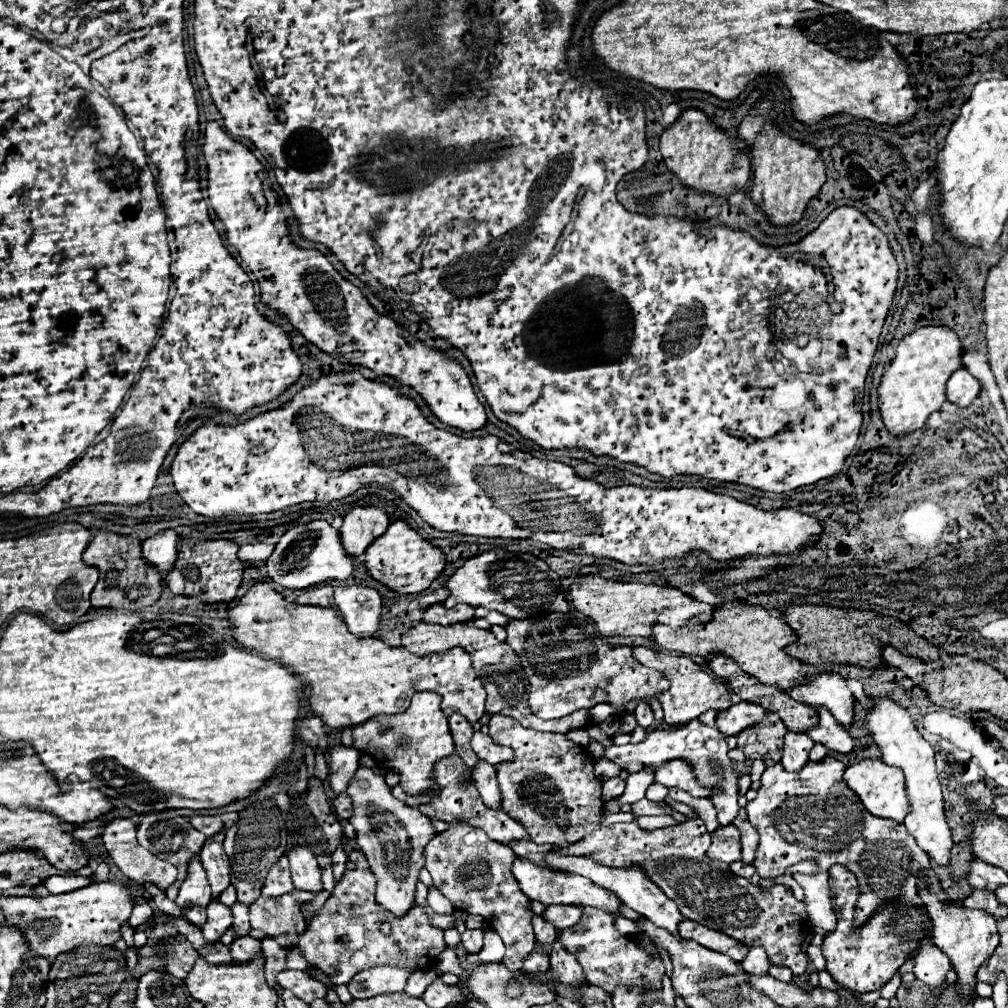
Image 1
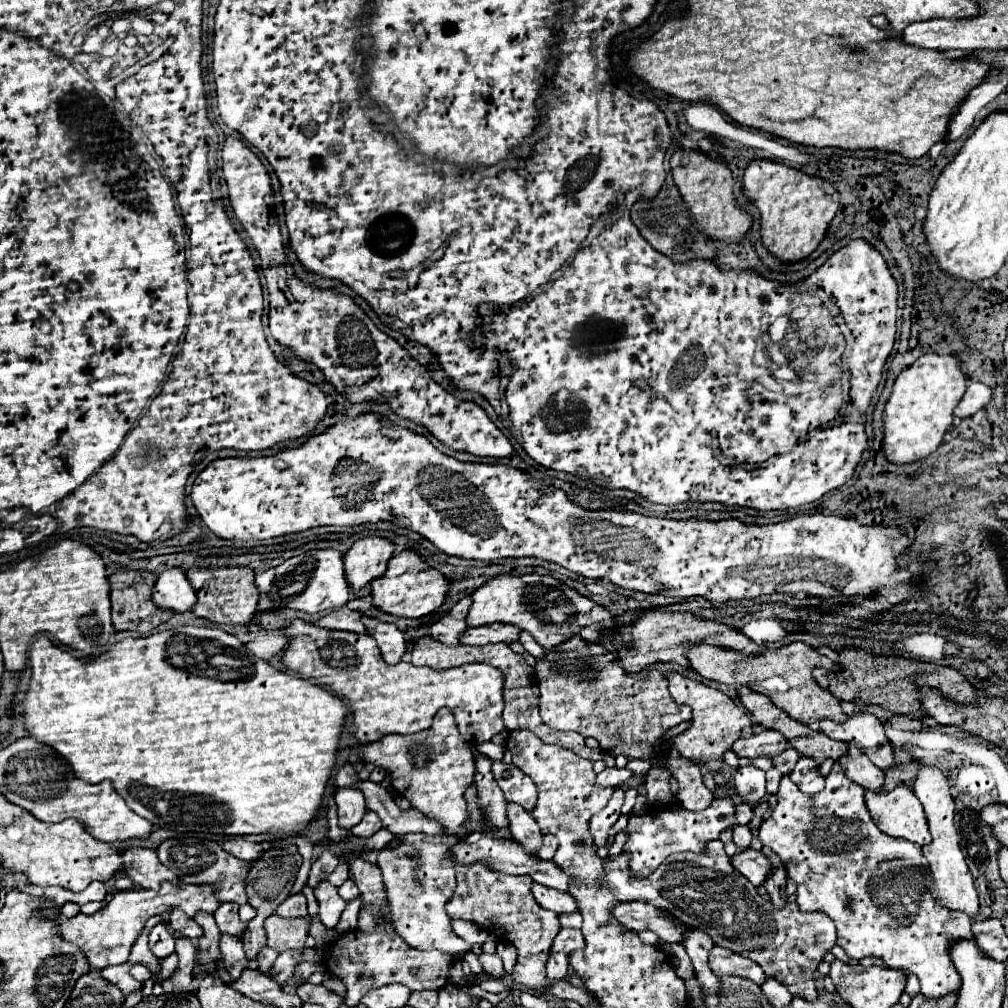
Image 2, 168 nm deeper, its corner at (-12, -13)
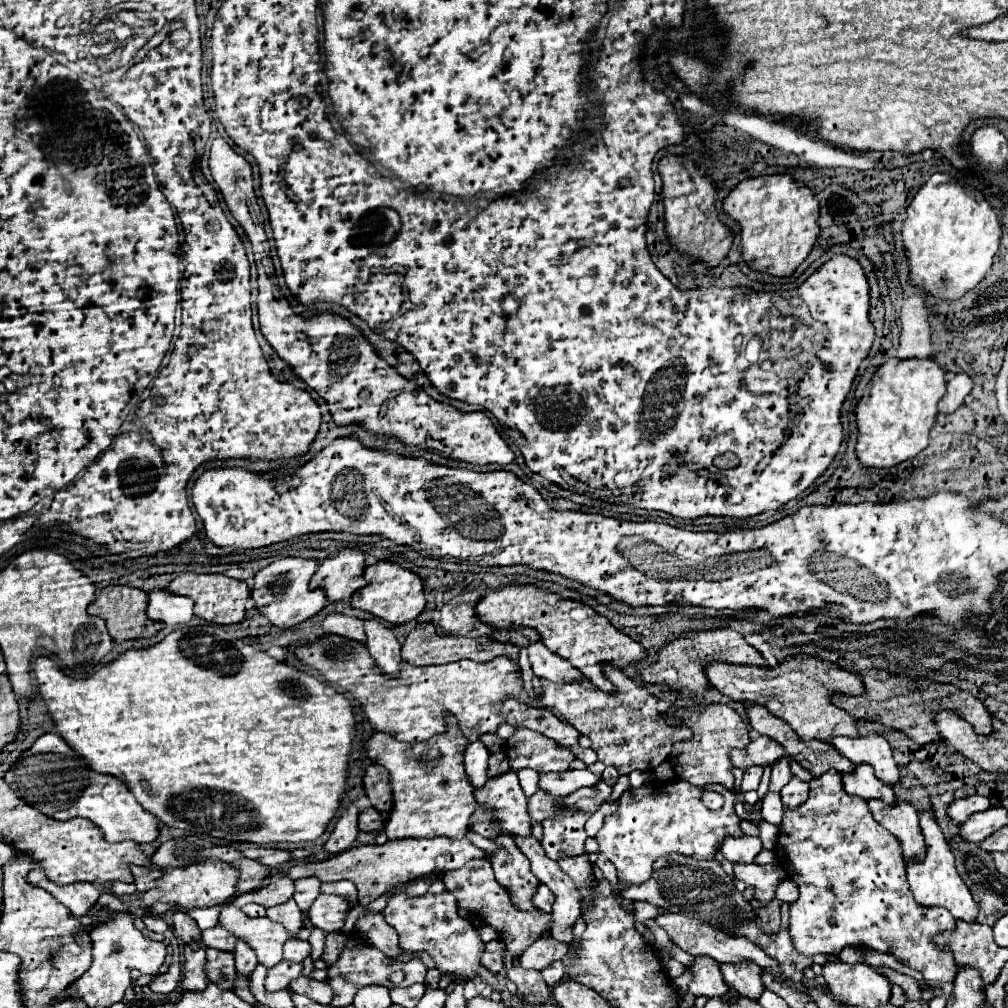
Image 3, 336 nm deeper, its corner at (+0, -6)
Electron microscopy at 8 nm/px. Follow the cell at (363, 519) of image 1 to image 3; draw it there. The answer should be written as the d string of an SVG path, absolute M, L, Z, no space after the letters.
M342 549L336 557L320 563L318 571L312 575L310 587L322 589L330 603L346 601L360 587L366 585L364 575L364 553L358 549Z

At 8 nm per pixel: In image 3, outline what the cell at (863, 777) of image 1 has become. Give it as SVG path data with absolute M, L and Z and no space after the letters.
M872 799L868 801L868 807L874 819L900 841L906 863L924 859L924 835L918 825L918 813L910 803L898 803L894 807L888 807L886 803Z

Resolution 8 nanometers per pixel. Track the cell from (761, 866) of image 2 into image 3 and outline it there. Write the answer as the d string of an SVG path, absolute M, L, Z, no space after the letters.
M776 863L770 865L734 865L734 873L738 881L744 881L748 887L754 889L754 899L766 907L776 893L776 887L788 879L788 873L778 867Z

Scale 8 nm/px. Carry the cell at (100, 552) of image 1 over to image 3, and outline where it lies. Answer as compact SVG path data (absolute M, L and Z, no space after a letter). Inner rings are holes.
M110 585L98 591L98 597L90 609L92 615L98 615L106 621L108 633L112 635L114 641L122 643L130 639L148 639L154 637L162 629L162 625L146 617L144 599L148 599L148 595L140 589ZM132 599L142 601L138 603Z

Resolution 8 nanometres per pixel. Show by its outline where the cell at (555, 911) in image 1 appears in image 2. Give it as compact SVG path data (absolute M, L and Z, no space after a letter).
M562 928L552 944L552 952L562 952L562 954L570 954L582 948L584 948L584 936L578 928Z

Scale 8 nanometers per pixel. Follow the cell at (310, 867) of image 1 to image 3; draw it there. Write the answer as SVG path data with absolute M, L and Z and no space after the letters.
M318 895L310 907L310 921L314 927L326 933L338 933L344 927L346 913L352 909L352 903L340 895Z

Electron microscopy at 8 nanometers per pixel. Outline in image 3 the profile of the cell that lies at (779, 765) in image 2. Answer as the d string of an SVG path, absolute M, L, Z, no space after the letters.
M780 759L772 765L772 779L770 779L770 791L780 791L788 781L792 779L790 763L788 759Z

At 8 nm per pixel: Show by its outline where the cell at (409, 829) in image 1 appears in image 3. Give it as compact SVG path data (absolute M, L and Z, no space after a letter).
M434 879L428 893L416 899L410 899L404 893L404 887L396 887L394 895L390 897L384 909L384 919L398 931L400 947L404 951L410 953L426 951L436 961L436 967L442 975L448 973L454 979L472 979L480 975L494 991L498 991L500 987L498 977L484 969L480 963L480 957L484 953L484 941L480 939L478 929L468 919L462 919L458 915L456 897L444 889L444 883L440 879Z

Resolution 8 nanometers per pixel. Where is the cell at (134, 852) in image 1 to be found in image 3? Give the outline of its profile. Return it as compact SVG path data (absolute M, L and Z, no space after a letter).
M136 865L132 867L132 873L134 873L136 887L138 887L140 893L152 889L152 887L154 887L154 881L160 879L160 875L162 875L162 871L152 871L152 869L148 871L146 867L136 867Z

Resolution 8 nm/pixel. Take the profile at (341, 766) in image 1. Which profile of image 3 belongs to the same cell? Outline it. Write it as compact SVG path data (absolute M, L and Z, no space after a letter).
M350 805L336 821L336 829L332 831L328 843L324 845L324 851L330 855L338 855L342 851L348 851L358 835L358 809Z

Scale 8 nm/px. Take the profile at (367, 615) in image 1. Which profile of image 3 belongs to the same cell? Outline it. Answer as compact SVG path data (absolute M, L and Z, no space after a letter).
M376 619L364 621L366 627L366 647L370 655L376 659L378 667L384 673L398 673L402 669L402 657L400 657L400 643L394 637L394 633L380 625Z

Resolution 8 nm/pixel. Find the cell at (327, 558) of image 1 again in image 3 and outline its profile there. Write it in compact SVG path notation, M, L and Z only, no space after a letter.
M284 557L274 561L272 565L264 567L254 575L254 587L252 587L252 597L254 597L254 607L268 617L268 621L280 629L292 629L300 625L302 621L310 619L312 615L320 613L326 605L328 599L324 591L310 591L308 583L312 575L318 569L318 561L312 559L300 559L300 557Z

